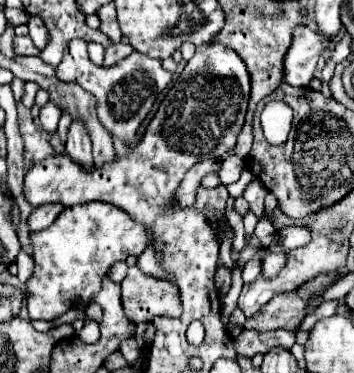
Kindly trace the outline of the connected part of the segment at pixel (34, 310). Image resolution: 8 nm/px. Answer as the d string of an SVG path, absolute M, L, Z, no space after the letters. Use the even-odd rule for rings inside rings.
M92 201L64 209L50 227L30 233L34 247L32 257L36 261L34 273L24 285L30 319L52 321L78 303L92 303L110 267L128 255L140 255L148 247L148 237L144 223L134 223L130 215L116 205Z

